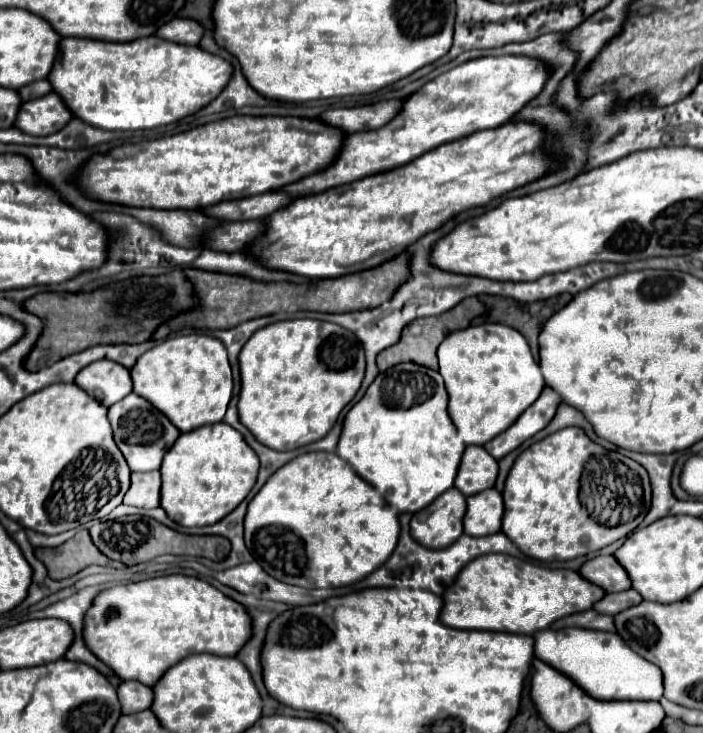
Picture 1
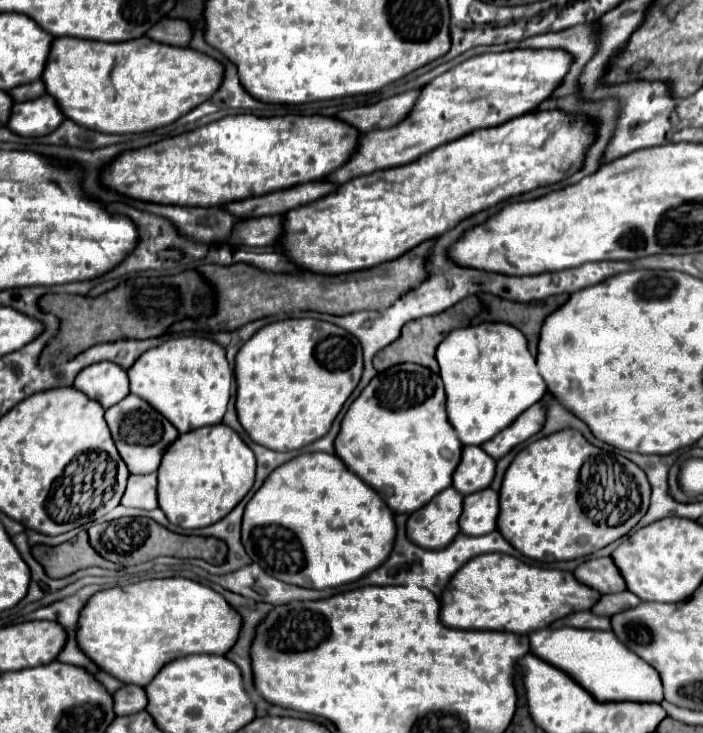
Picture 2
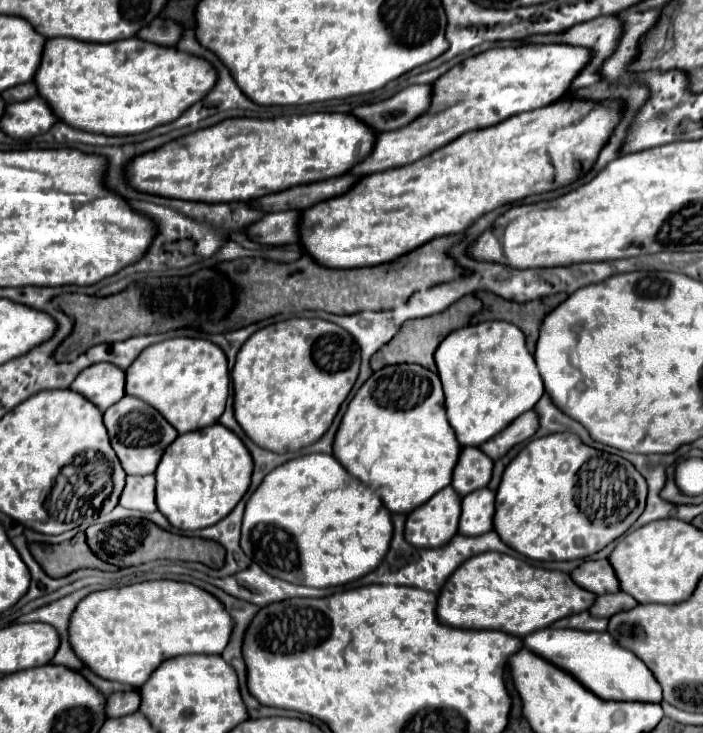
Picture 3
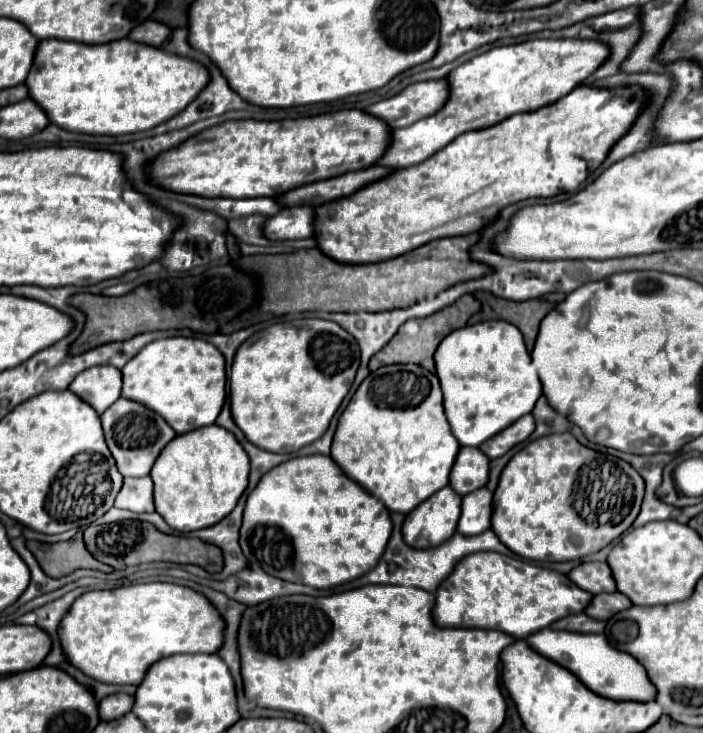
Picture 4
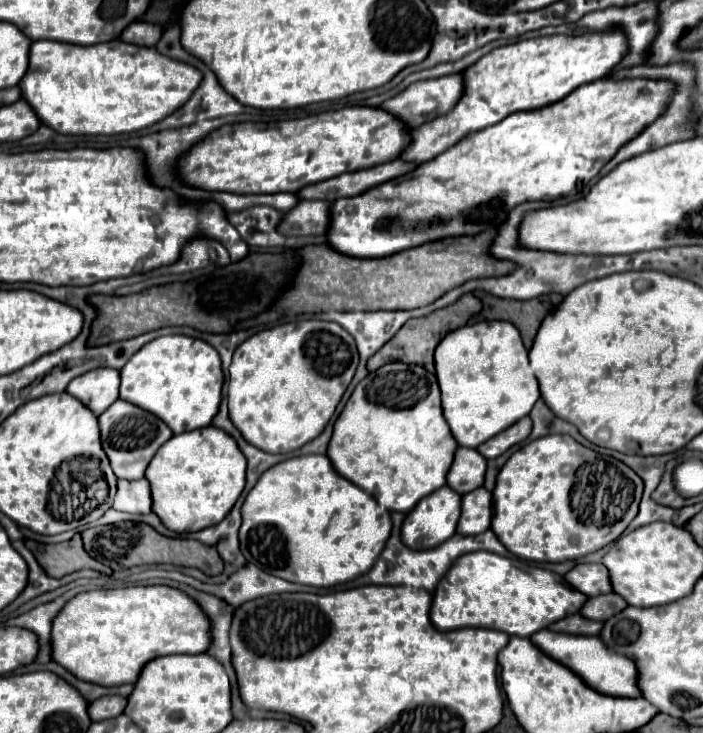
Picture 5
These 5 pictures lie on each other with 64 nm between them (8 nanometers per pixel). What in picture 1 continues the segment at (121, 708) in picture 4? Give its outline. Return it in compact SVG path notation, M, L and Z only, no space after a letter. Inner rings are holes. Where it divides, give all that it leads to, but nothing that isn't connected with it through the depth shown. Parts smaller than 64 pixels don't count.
M134 680L122 682L118 686L118 696L122 704L122 714L142 712L152 706L152 688Z

